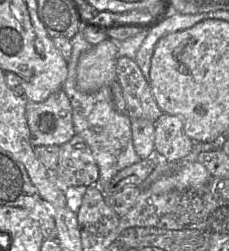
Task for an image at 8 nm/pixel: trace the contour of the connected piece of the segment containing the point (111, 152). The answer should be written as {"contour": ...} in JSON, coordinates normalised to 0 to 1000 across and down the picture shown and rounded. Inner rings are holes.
{"contour":[[[349,116],[310,155],[314,215],[297,243],[297,299],[271,347],[314,422],[314,482],[328,534],[380,570],[432,669],[432,721],[419,733],[463,777],[485,773],[476,737],[515,681],[616,641],[590,602],[572,526],[572,478],[559,454],[520,446],[493,410],[485,351],[445,347],[428,363],[371,375],[332,351],[332,263],[345,231],[406,179],[362,143]]]}

